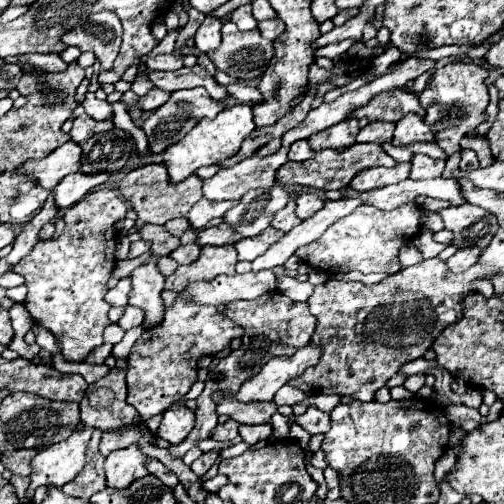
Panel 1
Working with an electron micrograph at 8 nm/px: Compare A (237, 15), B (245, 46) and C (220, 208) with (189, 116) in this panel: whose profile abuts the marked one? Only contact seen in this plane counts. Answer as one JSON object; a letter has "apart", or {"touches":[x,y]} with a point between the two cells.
{"A":"apart","B":"apart","C":"apart"}

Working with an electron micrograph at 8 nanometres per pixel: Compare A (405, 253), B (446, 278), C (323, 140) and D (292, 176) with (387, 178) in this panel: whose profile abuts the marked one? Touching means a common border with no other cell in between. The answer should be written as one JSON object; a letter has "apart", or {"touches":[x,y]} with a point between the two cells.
{"A":"apart","B":"apart","C":"apart","D":{"touches":[371,167]}}

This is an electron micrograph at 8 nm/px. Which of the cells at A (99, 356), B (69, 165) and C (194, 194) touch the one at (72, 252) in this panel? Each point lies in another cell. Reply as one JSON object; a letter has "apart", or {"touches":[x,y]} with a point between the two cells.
{"A":{"touches":[92,349]},"B":"apart","C":{"touches":[122,196]}}

